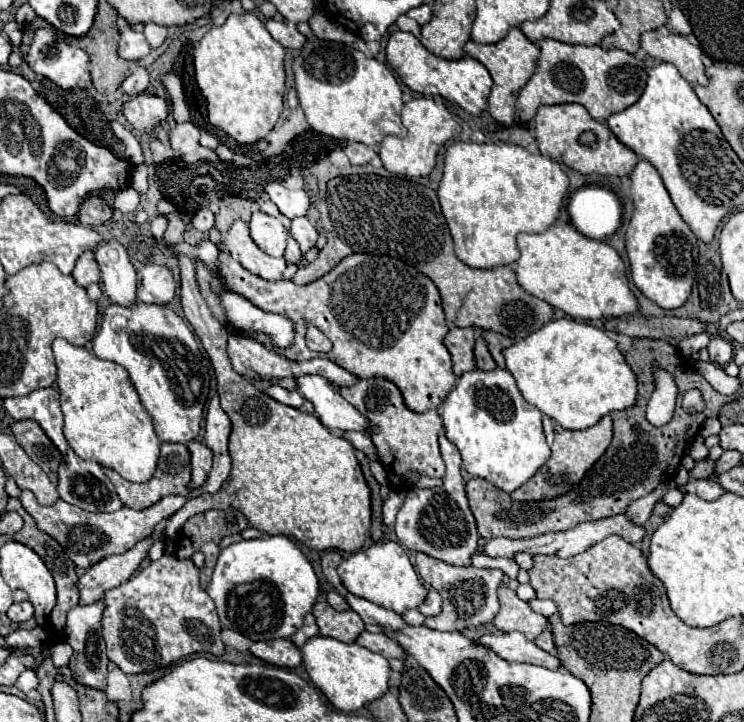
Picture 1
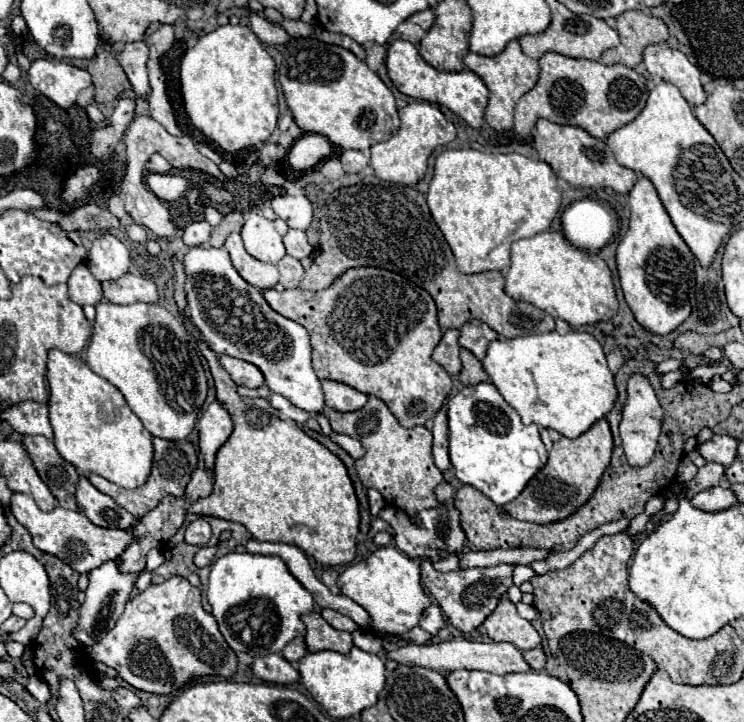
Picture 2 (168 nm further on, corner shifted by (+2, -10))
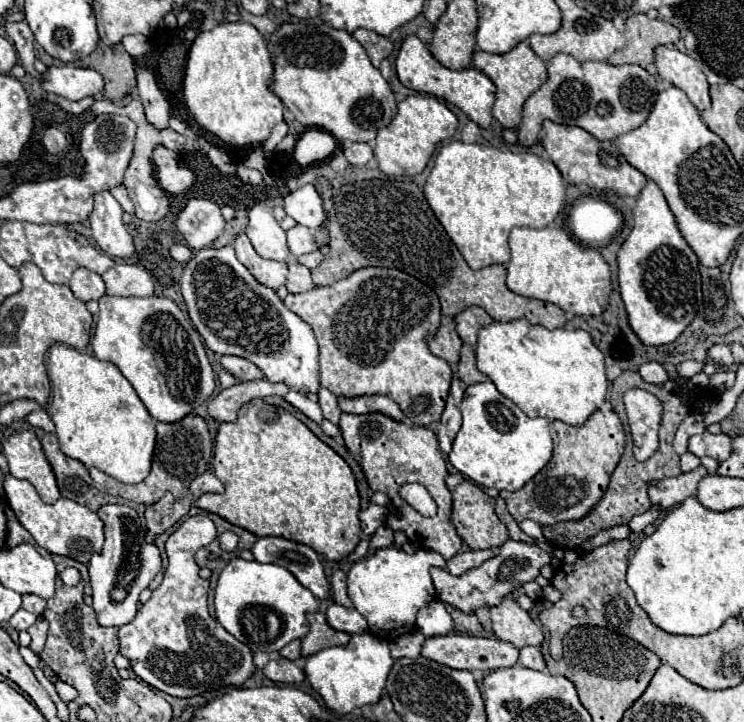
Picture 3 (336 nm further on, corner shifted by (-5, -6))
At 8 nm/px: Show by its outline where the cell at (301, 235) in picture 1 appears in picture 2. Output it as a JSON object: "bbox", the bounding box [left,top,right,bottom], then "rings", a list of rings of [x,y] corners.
{"bbox":[284,230,312,260],"rings":[[[288,230],[288,234],[284,236],[284,246],[286,246],[286,252],[296,260],[302,260],[312,254],[312,246],[306,238],[306,232],[302,230]]]}

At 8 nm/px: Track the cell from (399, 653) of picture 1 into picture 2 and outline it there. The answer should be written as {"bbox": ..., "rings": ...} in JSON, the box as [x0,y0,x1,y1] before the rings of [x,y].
{"bbox":[384,638,532,674],"rings":[[[458,638],[458,640],[446,640],[440,644],[432,644],[432,646],[418,646],[418,644],[410,644],[410,646],[402,646],[398,650],[384,650],[384,658],[390,658],[398,664],[406,664],[406,666],[422,666],[422,668],[430,668],[430,670],[438,670],[438,672],[452,672],[452,670],[484,670],[484,672],[492,672],[492,674],[512,674],[512,672],[530,672],[532,668],[528,666],[528,662],[524,660],[522,652],[510,644],[510,642],[476,642],[476,640],[466,640],[466,638]]]}

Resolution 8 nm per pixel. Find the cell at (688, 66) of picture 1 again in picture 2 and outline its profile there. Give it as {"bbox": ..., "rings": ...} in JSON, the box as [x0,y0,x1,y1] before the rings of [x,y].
{"bbox":[644,46,706,106],"rings":[[[646,46],[644,64],[652,76],[660,76],[662,80],[678,86],[690,106],[702,104],[706,100],[700,84],[700,70],[688,60],[684,52],[662,46]]]}

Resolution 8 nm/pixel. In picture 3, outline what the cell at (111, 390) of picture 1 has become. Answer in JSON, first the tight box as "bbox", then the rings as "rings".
{"bbox":[46,344,155,484],"rings":[[[53,344],[46,361],[47,376],[51,384],[49,416],[55,424],[61,452],[69,458],[83,462],[87,468],[99,468],[107,476],[123,484],[139,484],[149,476],[151,456],[155,448],[155,418],[147,412],[145,404],[137,396],[131,382],[121,370],[105,360],[97,360],[91,354],[79,352],[67,344]]]}

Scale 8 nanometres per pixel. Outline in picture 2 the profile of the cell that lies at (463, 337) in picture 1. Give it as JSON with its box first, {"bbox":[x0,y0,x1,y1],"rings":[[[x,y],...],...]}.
{"bbox":[432,330,462,376],"rings":[[[446,330],[438,348],[434,350],[432,358],[450,374],[450,376],[458,376],[462,370],[462,362],[460,362],[460,330]]]}

